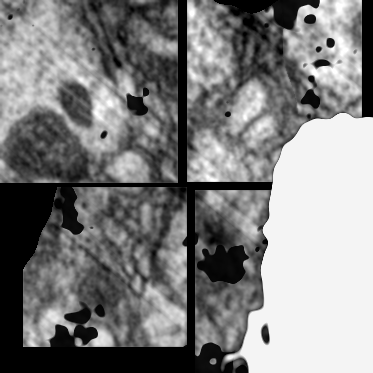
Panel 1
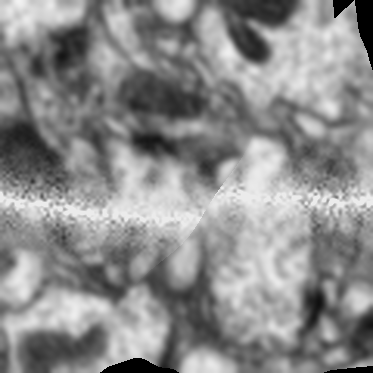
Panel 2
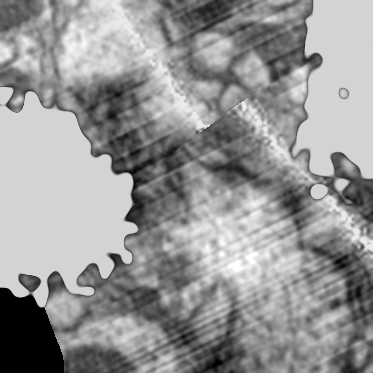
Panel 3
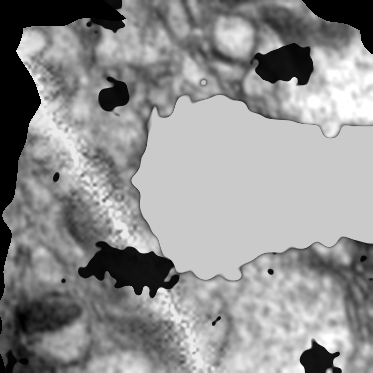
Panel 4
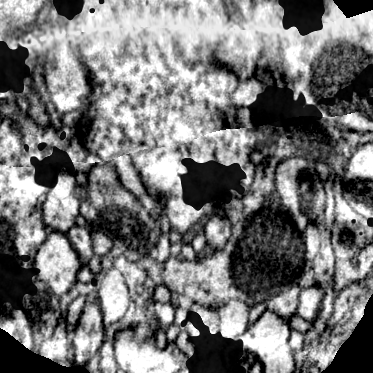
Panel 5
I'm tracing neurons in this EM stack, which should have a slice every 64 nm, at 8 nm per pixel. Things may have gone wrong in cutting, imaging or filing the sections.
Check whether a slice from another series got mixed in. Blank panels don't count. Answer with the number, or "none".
none

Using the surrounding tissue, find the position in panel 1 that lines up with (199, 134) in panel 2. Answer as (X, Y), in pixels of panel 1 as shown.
(156, 37)

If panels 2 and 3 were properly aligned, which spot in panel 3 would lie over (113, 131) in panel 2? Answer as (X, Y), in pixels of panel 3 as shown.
(196, 160)

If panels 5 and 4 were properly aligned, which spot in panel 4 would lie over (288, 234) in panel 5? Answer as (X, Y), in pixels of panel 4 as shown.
(97, 235)

